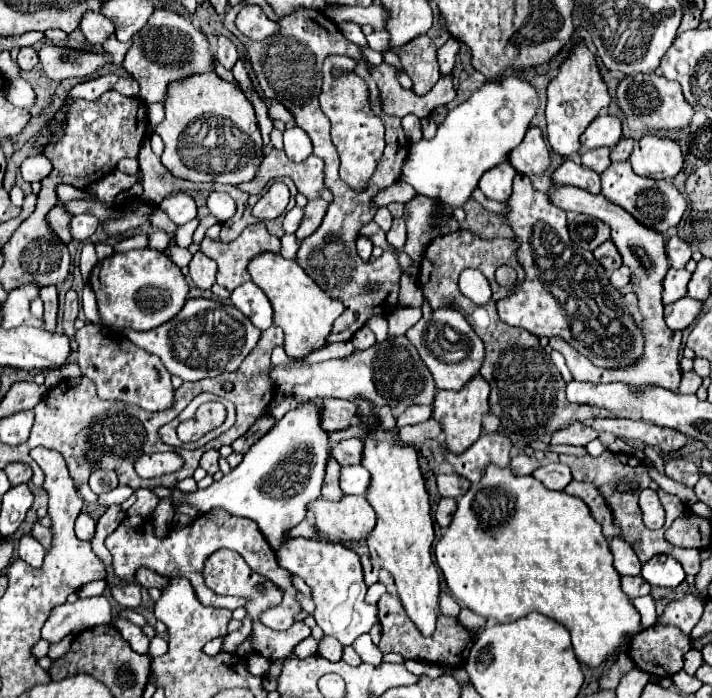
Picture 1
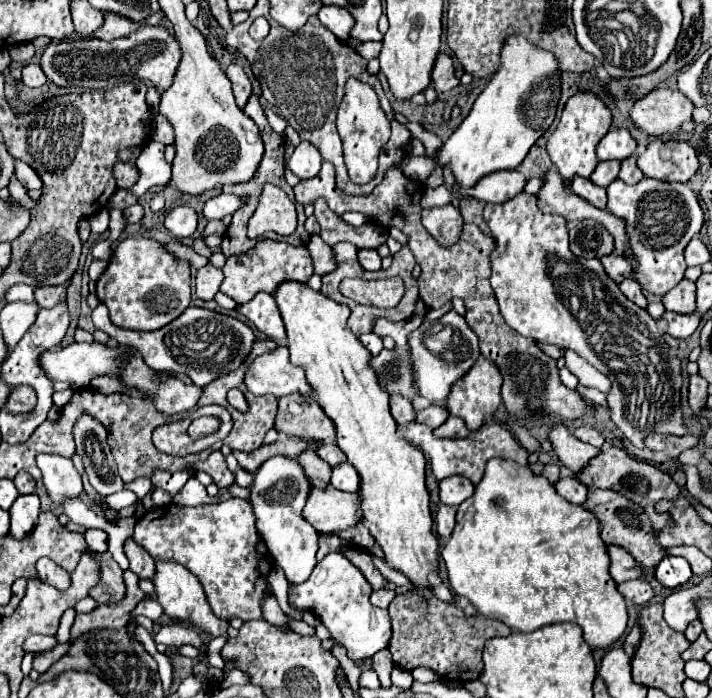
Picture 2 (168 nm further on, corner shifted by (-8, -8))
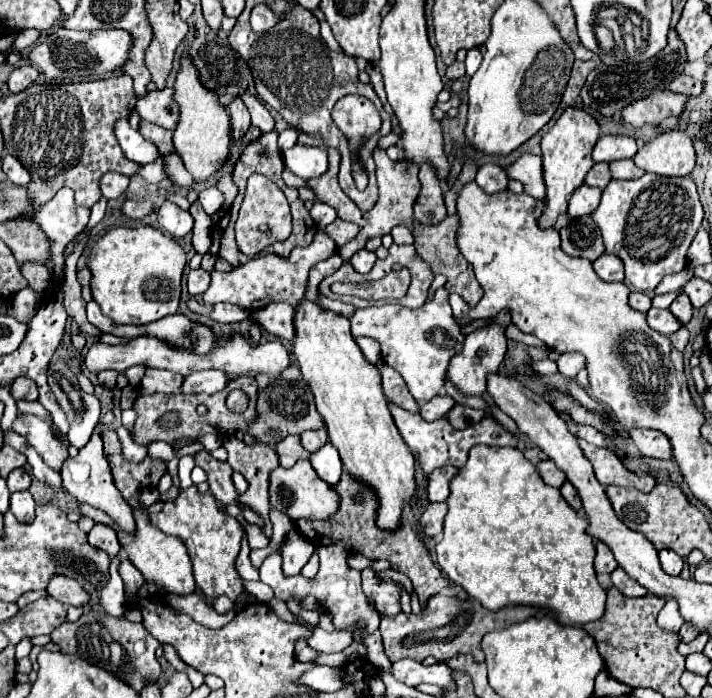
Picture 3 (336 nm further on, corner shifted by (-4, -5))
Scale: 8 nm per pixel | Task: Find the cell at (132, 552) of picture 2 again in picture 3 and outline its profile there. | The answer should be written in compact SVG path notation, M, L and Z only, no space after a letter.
M96 430L92 434L92 438L88 440L88 444L84 448L78 450L78 456L74 458L66 458L62 468L60 468L60 476L62 476L62 486L66 492L70 492L76 500L84 500L86 504L92 504L104 512L108 512L108 516L112 516L120 528L124 528L124 532L132 532L132 528L136 528L134 524L134 516L132 516L132 508L128 508L126 500L120 496L118 488L114 486L104 450L102 450L102 440L100 440L100 432Z

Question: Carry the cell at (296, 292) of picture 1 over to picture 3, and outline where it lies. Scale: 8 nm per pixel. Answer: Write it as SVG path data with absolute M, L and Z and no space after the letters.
M302 300L296 308L294 354L300 372L314 392L318 412L328 426L330 442L340 452L342 464L360 482L374 488L380 500L378 524L384 530L396 530L404 502L414 494L414 456L396 432L382 394L380 372L368 364L350 334L348 318L320 310L314 302Z

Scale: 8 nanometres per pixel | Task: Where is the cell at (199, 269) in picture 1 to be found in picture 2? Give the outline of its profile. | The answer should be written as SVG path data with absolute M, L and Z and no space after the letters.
M204 265L202 269L198 269L198 273L196 273L196 285L194 285L194 291L196 291L196 295L200 297L200 299L204 299L204 301L208 301L208 299L214 299L214 295L218 293L218 289L220 289L220 285L222 285L222 279L224 279L224 275L222 275L222 269L218 269L218 267L214 267L214 265Z

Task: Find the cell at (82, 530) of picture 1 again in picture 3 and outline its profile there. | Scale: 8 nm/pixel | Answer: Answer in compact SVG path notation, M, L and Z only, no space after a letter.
M94 524L94 528L88 532L88 542L104 552L108 552L112 558L118 556L120 552L120 544L116 540L116 532L112 532L112 528L104 526L104 524Z

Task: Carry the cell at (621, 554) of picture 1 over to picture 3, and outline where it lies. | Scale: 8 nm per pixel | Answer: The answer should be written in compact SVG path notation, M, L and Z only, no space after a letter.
M596 542L596 560L594 560L594 568L596 568L596 574L610 574L614 572L618 566L612 550L604 544L604 542Z

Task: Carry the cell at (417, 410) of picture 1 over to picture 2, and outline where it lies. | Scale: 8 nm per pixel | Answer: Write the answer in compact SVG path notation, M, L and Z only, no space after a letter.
M430 405L428 409L416 413L416 423L424 423L424 425L428 425L432 429L440 427L446 419L448 419L448 411L444 407L440 407L440 405Z

